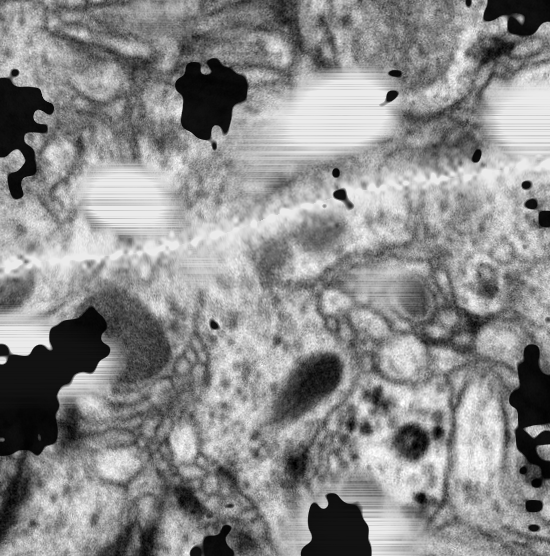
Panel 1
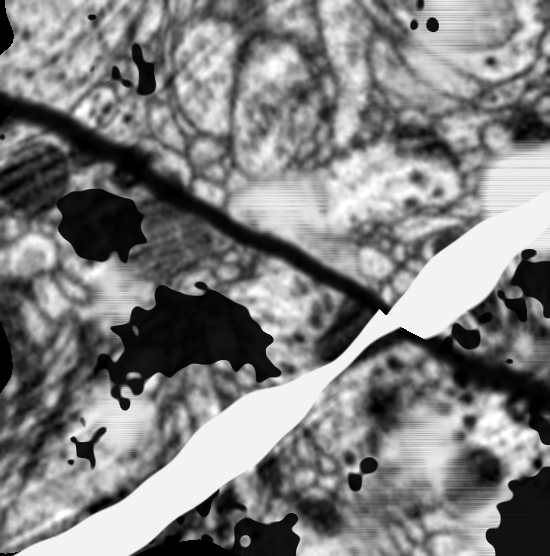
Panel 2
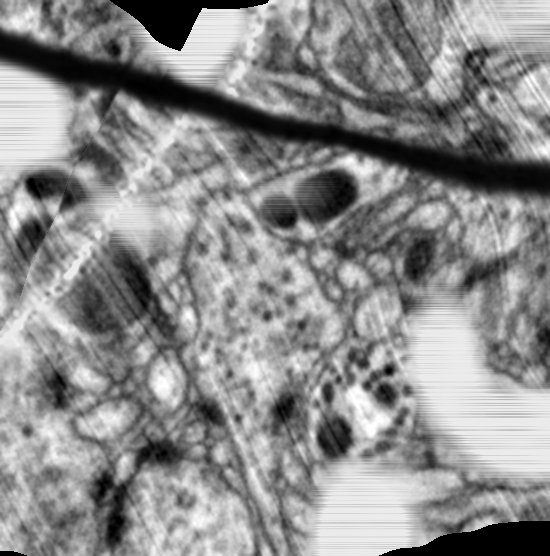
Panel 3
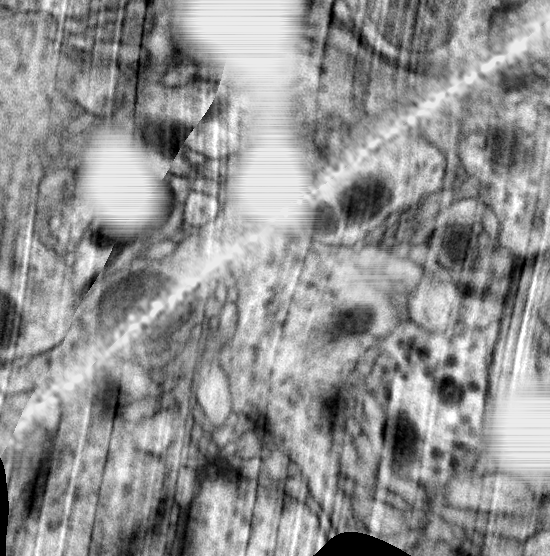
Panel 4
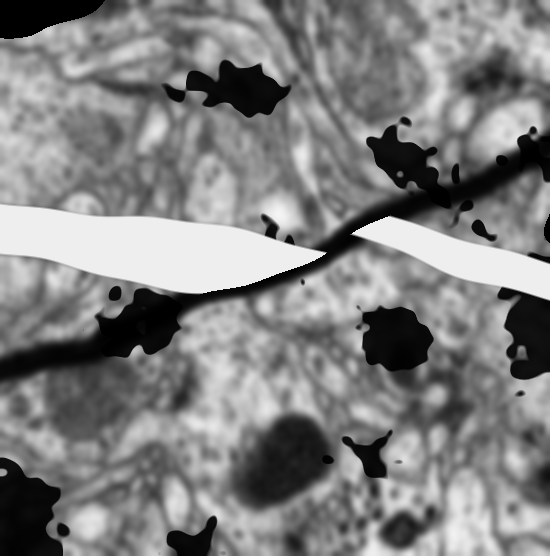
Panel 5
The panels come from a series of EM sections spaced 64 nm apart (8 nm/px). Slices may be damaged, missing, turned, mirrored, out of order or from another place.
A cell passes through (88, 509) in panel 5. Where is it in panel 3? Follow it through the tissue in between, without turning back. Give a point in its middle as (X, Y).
(107, 420)

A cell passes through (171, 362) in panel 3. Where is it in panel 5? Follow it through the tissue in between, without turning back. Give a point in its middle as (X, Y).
(176, 499)

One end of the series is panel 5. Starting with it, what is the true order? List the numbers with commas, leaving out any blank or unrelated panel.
5, 2, 1, 4, 3

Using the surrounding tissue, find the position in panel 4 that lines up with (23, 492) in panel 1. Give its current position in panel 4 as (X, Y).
(55, 462)

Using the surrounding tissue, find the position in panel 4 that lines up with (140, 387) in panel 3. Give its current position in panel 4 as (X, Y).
(188, 396)

